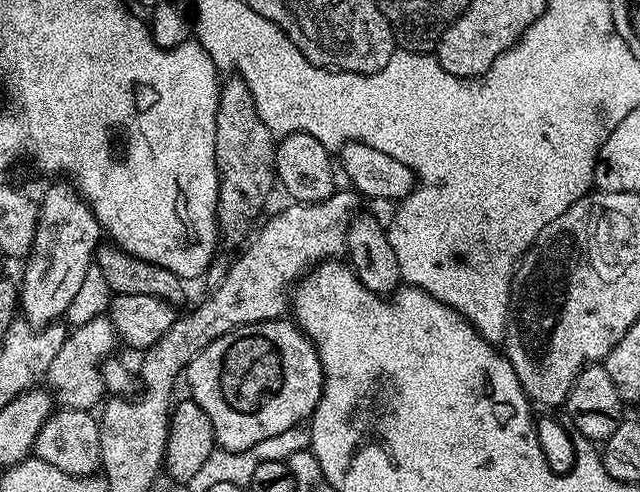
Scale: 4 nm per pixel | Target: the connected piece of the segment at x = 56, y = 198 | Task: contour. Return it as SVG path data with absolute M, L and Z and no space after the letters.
M66 184L52 185L40 199L34 245L30 247L30 255L25 261L26 269L22 272L22 280L20 279L20 312L35 328L44 328L61 321L62 315L73 306L74 299L82 292L86 275L92 272L92 257L104 236L89 203L82 199L77 187Z

